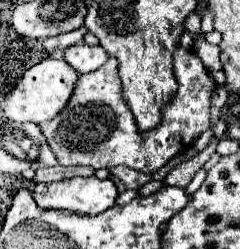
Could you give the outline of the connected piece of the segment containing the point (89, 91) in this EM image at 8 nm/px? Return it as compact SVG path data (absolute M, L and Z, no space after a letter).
M177 45L177 51L173 53L173 73L179 89L161 109L161 123L149 131L137 129L135 117L123 97L117 65L117 59L109 57L107 63L97 71L79 75L77 89L73 91L69 105L53 121L39 125L53 153L57 155L59 165L91 165L95 169L127 165L141 173L153 173L183 153L211 127L209 109L217 83L209 75L205 63L195 55L195 51Z

